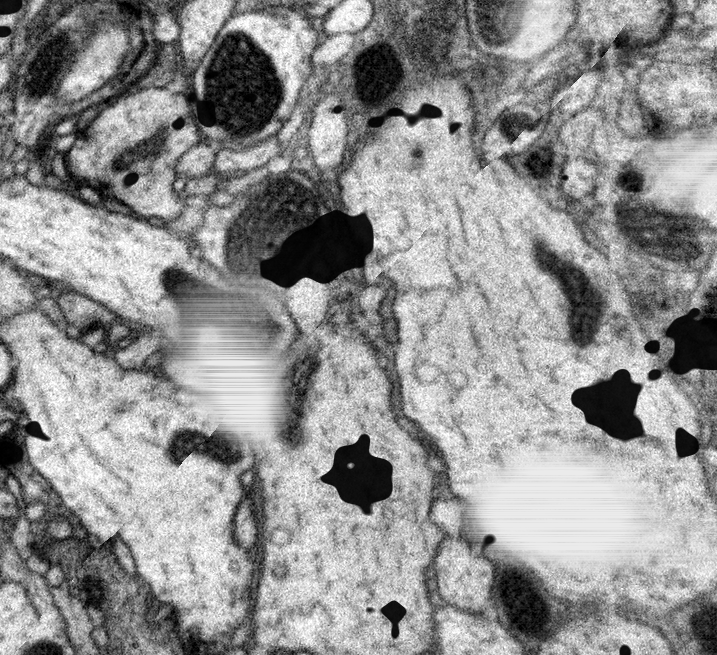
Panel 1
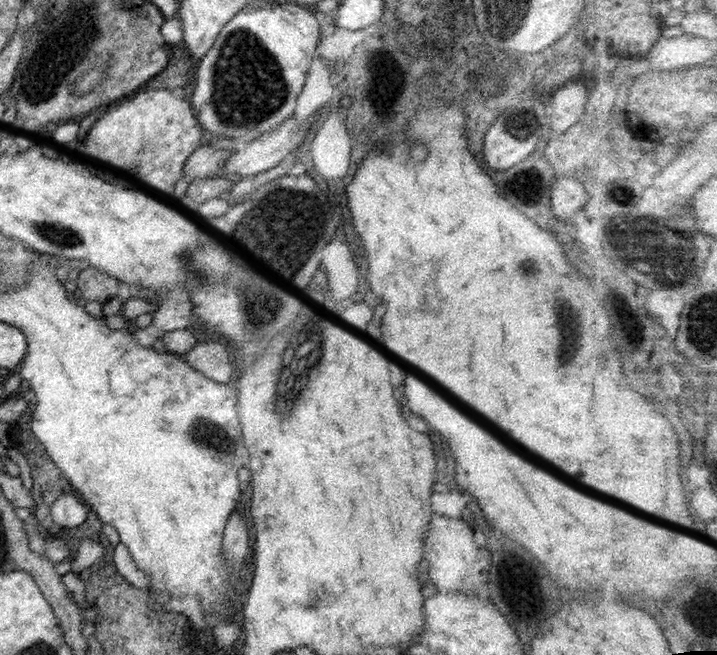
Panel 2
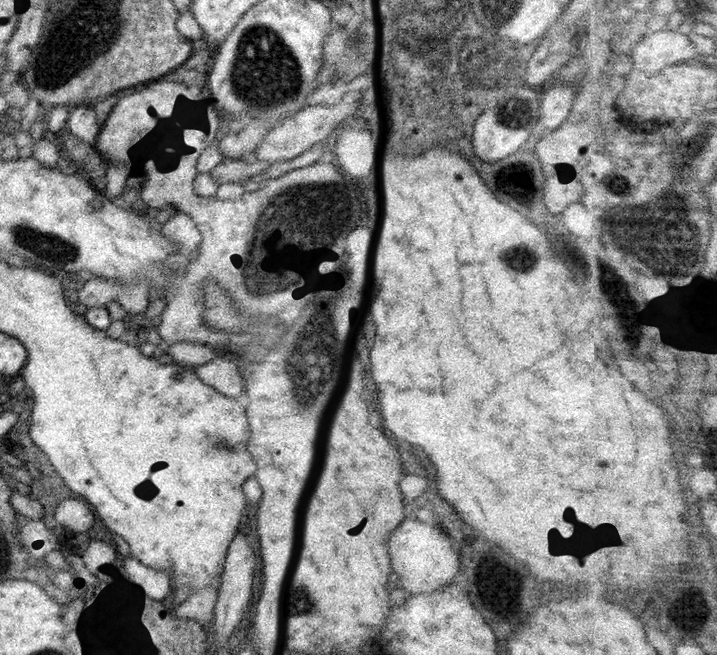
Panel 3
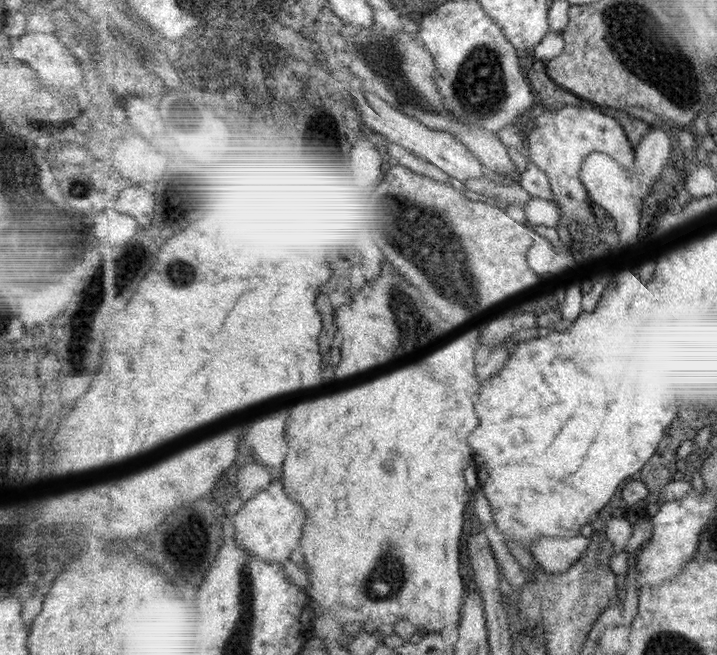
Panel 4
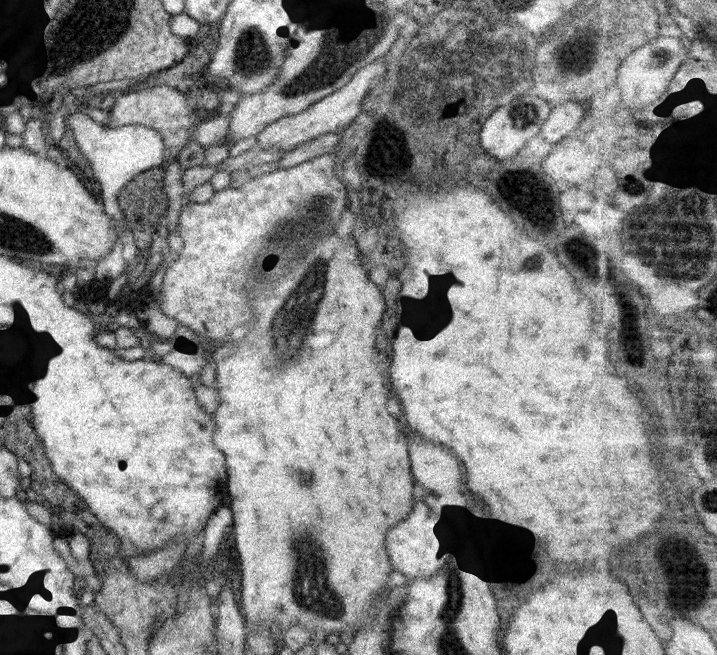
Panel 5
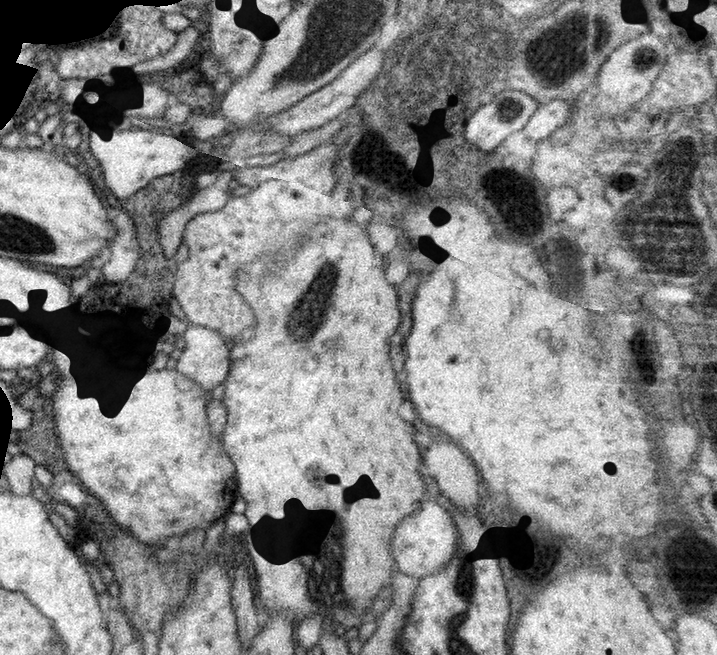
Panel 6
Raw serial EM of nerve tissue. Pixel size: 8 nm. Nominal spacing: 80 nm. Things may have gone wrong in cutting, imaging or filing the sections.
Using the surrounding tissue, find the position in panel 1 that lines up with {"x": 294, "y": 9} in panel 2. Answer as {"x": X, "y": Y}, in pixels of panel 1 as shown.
{"x": 290, "y": 11}

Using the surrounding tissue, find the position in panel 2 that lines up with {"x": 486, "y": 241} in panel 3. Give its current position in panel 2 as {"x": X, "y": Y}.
{"x": 493, "y": 253}

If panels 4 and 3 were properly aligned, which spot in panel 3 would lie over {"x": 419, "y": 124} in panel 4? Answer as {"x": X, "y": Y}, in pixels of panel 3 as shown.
{"x": 327, "y": 104}

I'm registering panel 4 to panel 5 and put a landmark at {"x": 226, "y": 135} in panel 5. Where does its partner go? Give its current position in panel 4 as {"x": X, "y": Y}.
{"x": 507, "y": 160}

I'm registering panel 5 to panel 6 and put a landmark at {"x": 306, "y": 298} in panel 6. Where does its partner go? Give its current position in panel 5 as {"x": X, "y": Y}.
{"x": 292, "y": 293}

